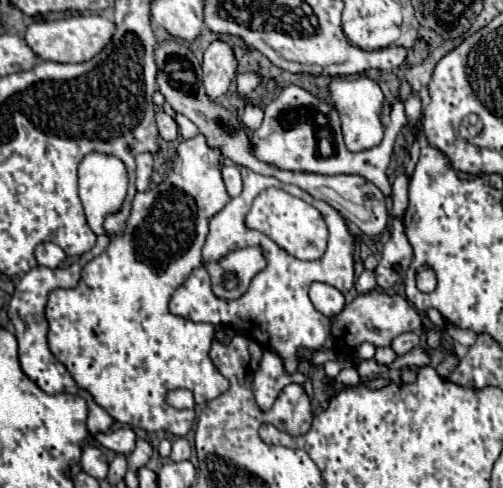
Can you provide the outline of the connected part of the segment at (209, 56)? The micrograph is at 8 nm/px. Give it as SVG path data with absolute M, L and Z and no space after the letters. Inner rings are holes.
M214 41L204 51L202 69L204 69L206 95L212 101L216 101L216 97L228 91L228 85L232 83L232 77L236 73L236 59L232 49L224 41Z

